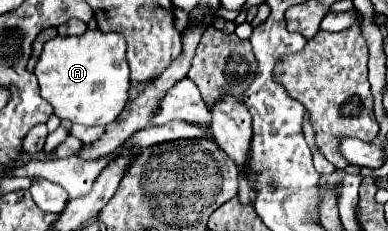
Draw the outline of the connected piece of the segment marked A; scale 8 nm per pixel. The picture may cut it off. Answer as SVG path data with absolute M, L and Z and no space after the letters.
M88 30L82 36L56 36L54 40L48 40L44 44L34 74L40 82L40 94L48 98L54 108L54 114L60 120L70 120L72 124L84 126L108 126L118 118L128 100L130 68L126 62L126 40L122 34L104 34L100 30Z

